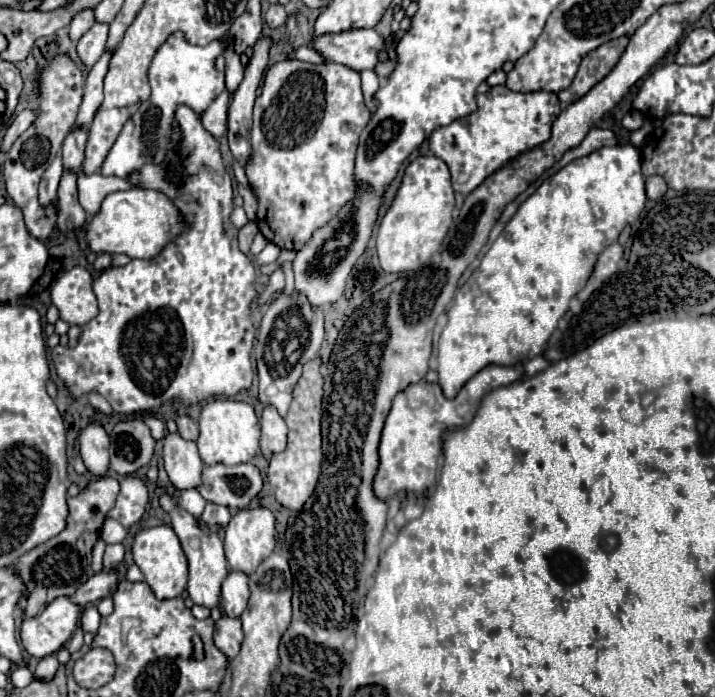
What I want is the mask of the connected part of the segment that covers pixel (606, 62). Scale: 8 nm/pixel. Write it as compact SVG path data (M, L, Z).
M622 36L622 38L612 40L612 42L606 42L604 46L596 48L594 52L590 52L582 60L574 82L566 90L558 92L558 100L564 104L572 104L578 98L582 98L594 84L598 84L606 74L610 74L610 70L620 60L626 44L628 44L628 38Z

